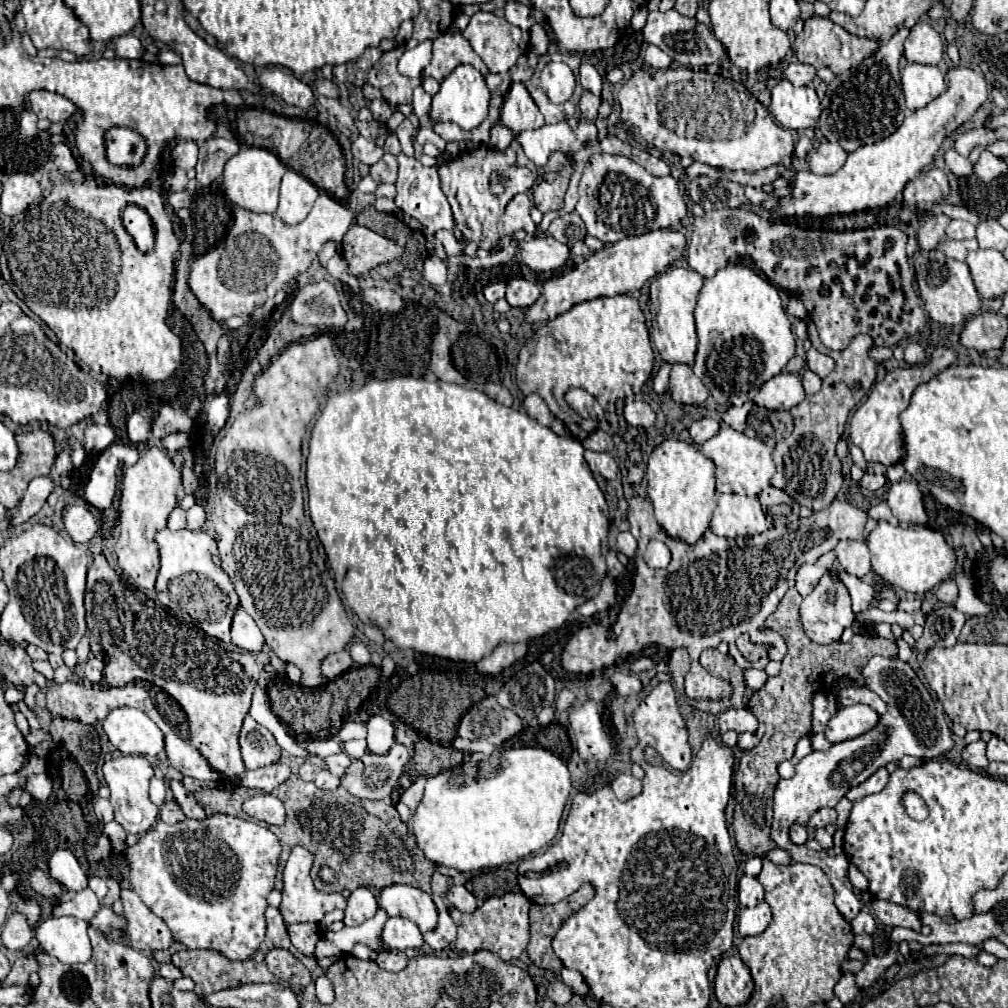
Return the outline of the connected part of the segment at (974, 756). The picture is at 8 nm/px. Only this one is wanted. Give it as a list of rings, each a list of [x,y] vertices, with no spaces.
[[[975,741],[975,743],[969,743],[963,751],[961,751],[961,757],[963,761],[967,761],[969,767],[975,767],[975,769],[987,769],[987,755],[985,755],[985,741]]]

